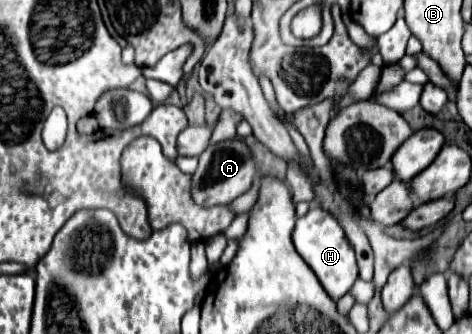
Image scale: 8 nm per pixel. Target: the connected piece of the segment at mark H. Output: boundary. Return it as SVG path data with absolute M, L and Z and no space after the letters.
M312 206L306 216L296 220L292 242L298 250L298 254L304 258L304 262L314 270L314 274L318 276L324 290L334 300L340 300L352 288L354 280L358 278L358 266L356 266L352 244L348 242L344 228L336 220L336 216L322 210L320 206Z

